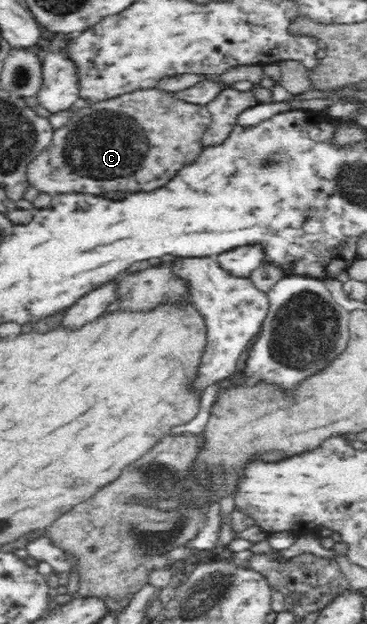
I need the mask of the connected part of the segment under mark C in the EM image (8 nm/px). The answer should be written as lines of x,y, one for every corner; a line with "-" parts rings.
156,87
140,89
112,99
96,101
79,109
66,125
57,129
51,145
28,167
28,182
40,192
54,195
104,195
106,191
131,194
149,192
164,186
185,166
198,159
204,149
202,137
212,123
207,105
176,101
172,94

